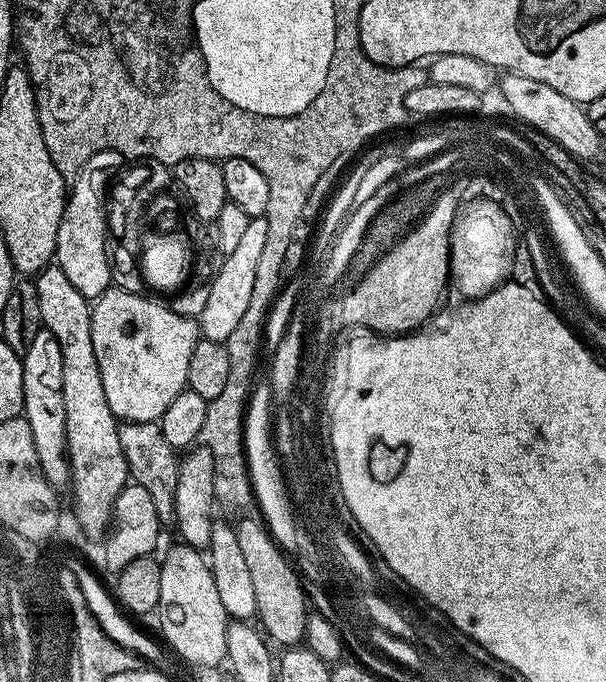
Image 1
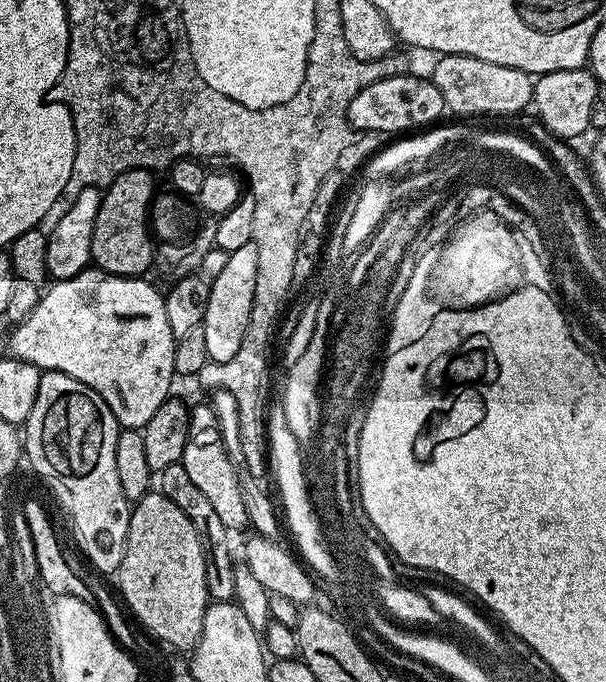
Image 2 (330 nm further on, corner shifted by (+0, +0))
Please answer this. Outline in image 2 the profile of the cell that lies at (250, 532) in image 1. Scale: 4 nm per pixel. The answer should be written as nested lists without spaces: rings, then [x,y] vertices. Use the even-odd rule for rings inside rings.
[[[206,402],[196,406],[193,405],[189,415],[188,437],[185,440],[182,459],[186,474],[194,481],[194,486],[198,486],[198,490],[202,490],[202,494],[206,494],[211,508],[218,513],[222,526],[226,526],[229,530],[236,530],[236,528],[247,529],[249,522],[246,514],[246,502],[242,502],[241,473],[226,450],[211,405]]]

